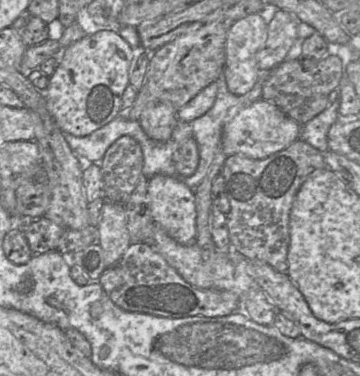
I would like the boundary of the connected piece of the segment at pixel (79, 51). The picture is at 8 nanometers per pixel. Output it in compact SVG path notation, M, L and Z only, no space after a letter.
M111 30L87 35L66 48L43 91L47 109L63 133L87 136L118 116L132 59L132 47Z

